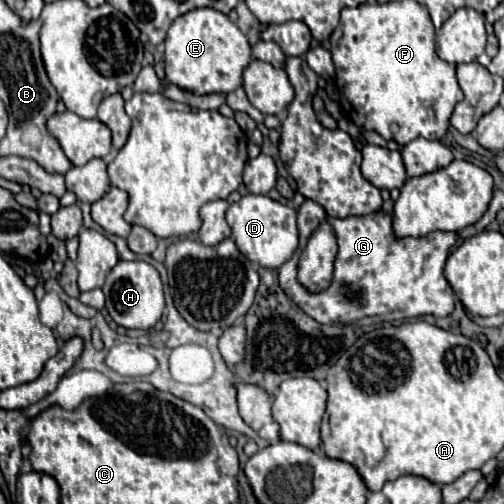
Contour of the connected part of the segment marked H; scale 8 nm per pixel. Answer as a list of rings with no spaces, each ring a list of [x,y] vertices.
[[[120,260],[108,274],[102,292],[106,294],[106,310],[112,316],[112,320],[128,330],[148,330],[156,326],[156,322],[162,316],[164,310],[162,280],[158,270],[148,262]]]

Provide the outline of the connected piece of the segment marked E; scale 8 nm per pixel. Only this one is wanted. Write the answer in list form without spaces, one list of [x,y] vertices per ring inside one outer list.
[[[196,8],[176,18],[166,36],[166,80],[194,94],[228,94],[242,86],[242,70],[250,62],[244,32],[214,8]]]

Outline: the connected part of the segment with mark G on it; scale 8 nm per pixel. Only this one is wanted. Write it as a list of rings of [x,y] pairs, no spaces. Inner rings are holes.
[[[308,198],[298,208],[298,230],[300,246],[278,270],[278,282],[298,308],[320,324],[352,324],[366,316],[380,316],[386,322],[402,322],[424,314],[448,316],[454,310],[454,292],[444,278],[444,264],[450,246],[456,244],[456,232],[436,230],[436,244],[432,238],[398,238],[392,228],[392,216],[382,210],[368,216],[332,218],[320,204]],[[322,220],[326,220],[338,236],[338,256],[334,260],[334,274],[328,288],[310,292],[298,282],[298,258],[306,248],[308,236]]]

